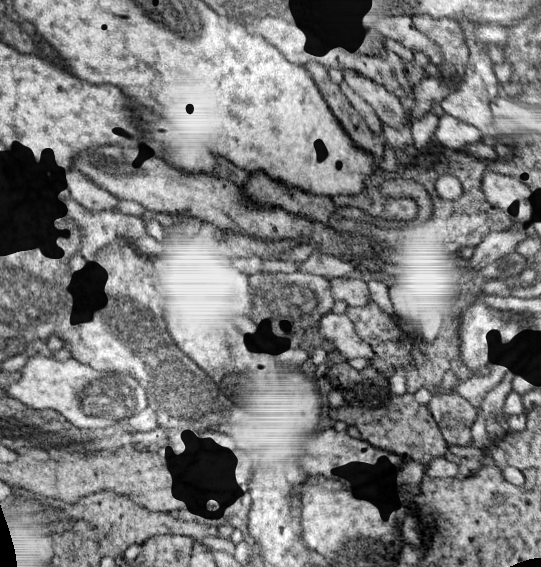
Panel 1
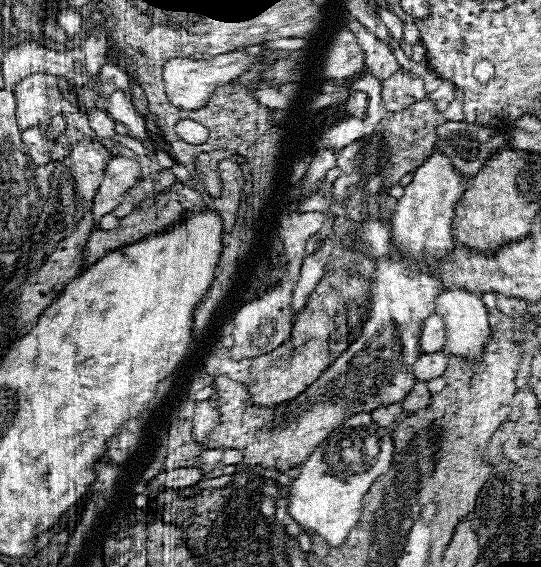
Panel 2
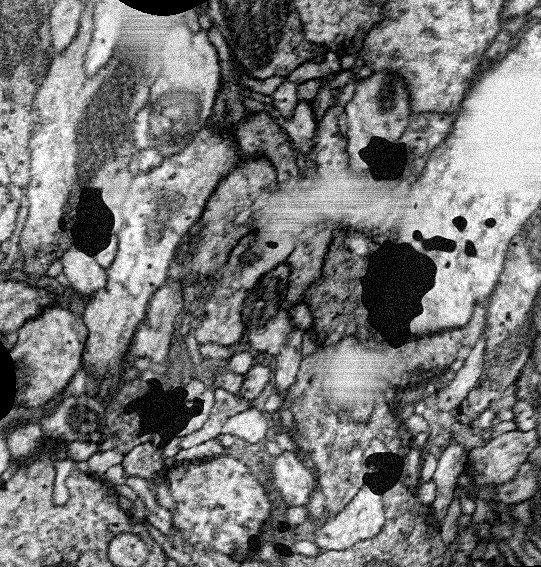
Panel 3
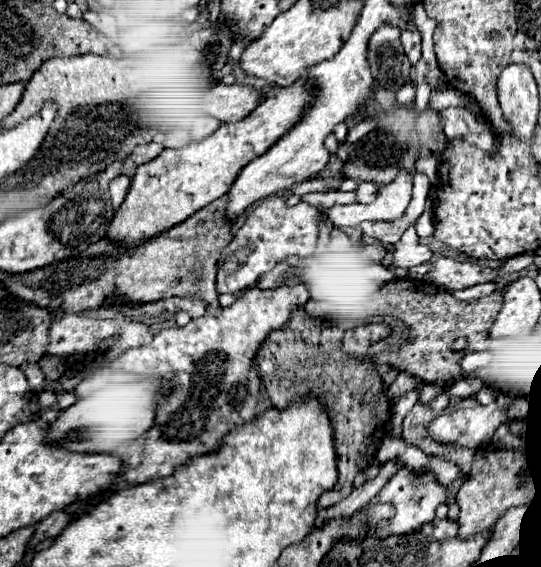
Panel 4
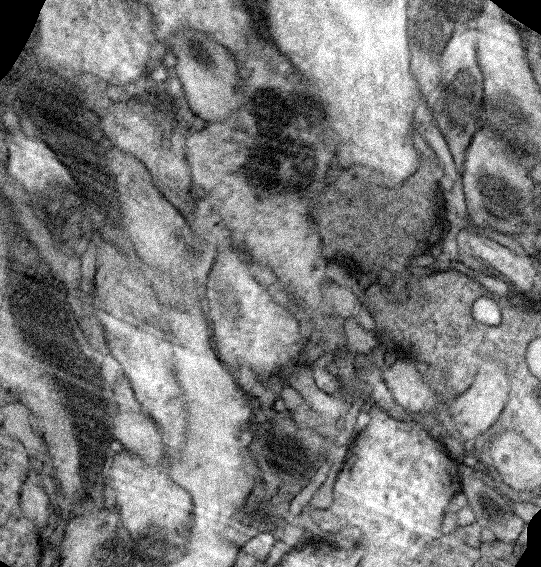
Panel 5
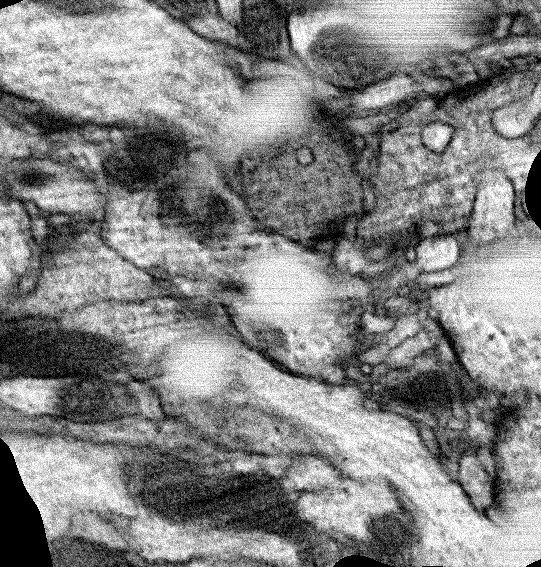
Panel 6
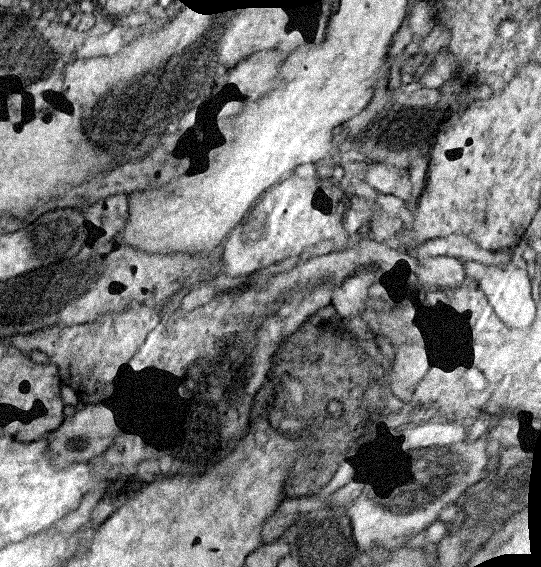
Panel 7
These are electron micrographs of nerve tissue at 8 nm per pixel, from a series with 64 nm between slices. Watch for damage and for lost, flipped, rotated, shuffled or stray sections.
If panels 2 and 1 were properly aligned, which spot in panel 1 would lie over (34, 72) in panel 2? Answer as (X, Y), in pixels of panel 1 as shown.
(469, 46)

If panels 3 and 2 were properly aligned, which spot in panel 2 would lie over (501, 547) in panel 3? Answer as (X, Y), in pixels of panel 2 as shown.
(29, 0)

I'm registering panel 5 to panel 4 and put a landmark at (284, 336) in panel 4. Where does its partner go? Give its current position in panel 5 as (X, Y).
(319, 229)

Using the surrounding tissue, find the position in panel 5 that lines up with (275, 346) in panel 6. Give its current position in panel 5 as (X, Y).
(226, 326)

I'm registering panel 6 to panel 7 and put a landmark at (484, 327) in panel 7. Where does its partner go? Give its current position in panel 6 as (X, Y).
(461, 189)

